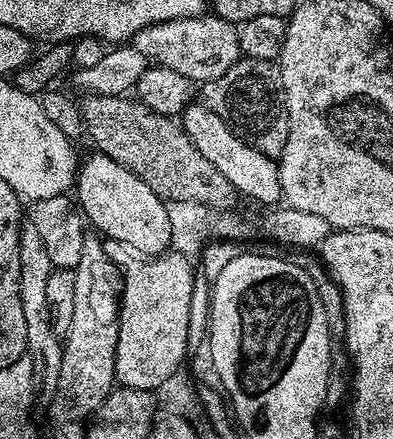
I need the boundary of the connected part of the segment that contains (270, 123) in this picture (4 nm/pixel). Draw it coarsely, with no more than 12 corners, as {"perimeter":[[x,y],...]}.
{"perimeter":[[237,60],[201,85],[207,108],[281,157],[290,119],[278,69]]}

